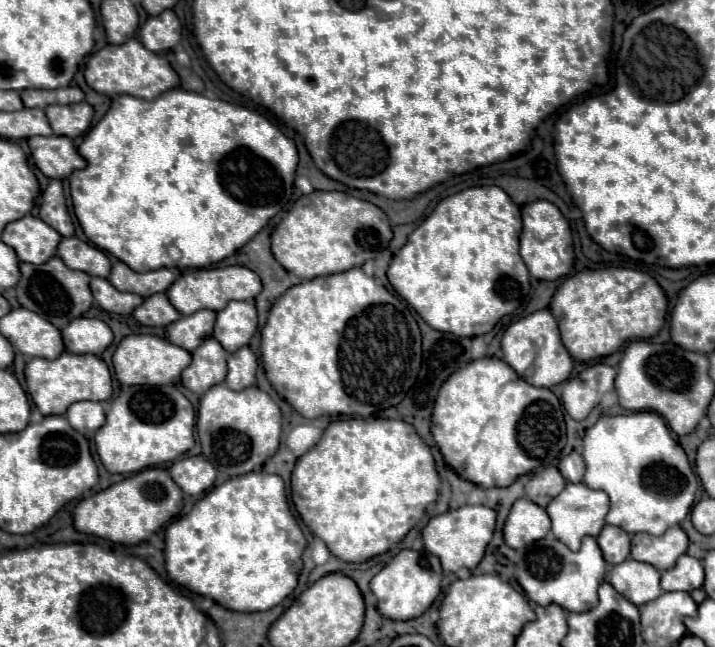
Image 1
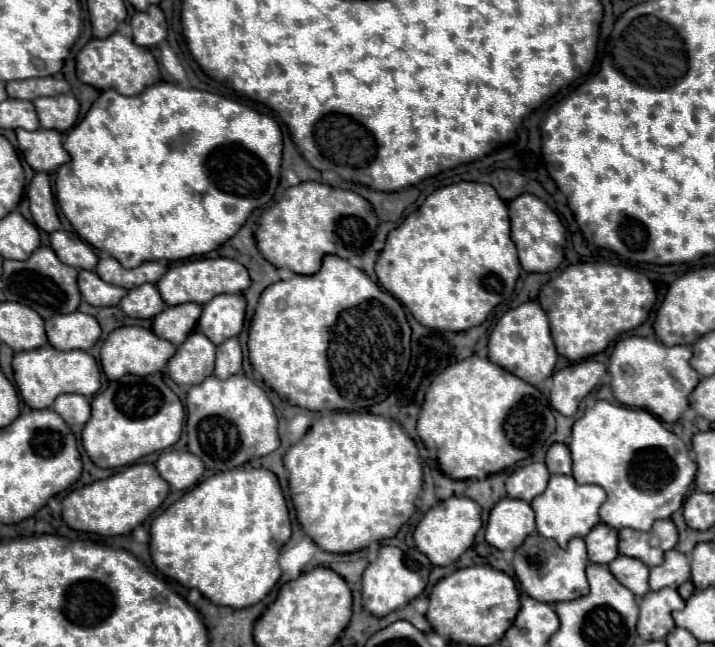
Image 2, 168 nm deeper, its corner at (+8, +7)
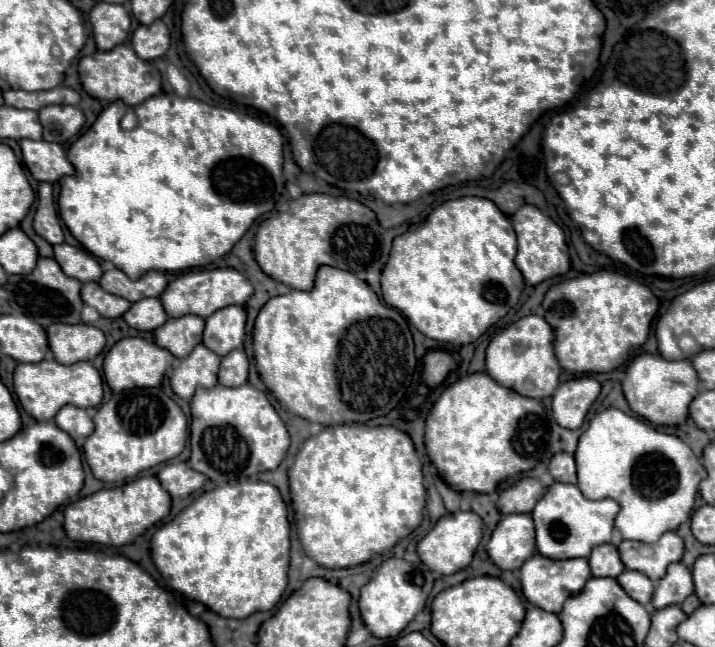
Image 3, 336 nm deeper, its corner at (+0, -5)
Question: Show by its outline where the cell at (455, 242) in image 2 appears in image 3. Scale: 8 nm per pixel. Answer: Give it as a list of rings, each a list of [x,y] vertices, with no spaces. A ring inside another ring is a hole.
[[[476,196],[448,200],[438,206],[420,228],[394,238],[390,258],[382,270],[382,298],[388,306],[400,310],[424,336],[440,342],[470,344],[516,306],[524,278],[514,264],[514,256],[514,228],[494,202]]]

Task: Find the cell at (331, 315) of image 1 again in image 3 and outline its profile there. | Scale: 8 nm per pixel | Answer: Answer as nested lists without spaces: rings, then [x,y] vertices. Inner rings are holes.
[[[320,266],[318,272],[316,272],[316,282],[314,282],[314,288],[310,292],[302,292],[302,290],[292,290],[284,296],[274,296],[270,298],[262,310],[258,312],[256,316],[256,324],[254,324],[254,360],[256,360],[256,368],[258,368],[258,374],[262,378],[262,382],[266,384],[266,388],[276,396],[276,400],[292,414],[300,416],[300,418],[306,418],[310,422],[318,422],[322,426],[334,426],[334,424],[348,424],[348,422],[368,422],[372,418],[378,418],[378,416],[384,416],[388,414],[398,402],[400,398],[404,396],[406,388],[410,386],[410,380],[412,380],[412,374],[414,374],[414,368],[416,368],[416,358],[414,358],[414,342],[412,342],[412,334],[410,334],[410,328],[408,328],[408,322],[406,318],[382,304],[378,300],[378,296],[374,294],[374,290],[358,280],[352,272],[346,272],[346,270],[338,270],[338,268],[332,268],[332,266]]]

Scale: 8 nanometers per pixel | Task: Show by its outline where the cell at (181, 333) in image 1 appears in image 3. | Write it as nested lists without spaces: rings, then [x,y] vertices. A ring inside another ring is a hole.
[[[182,316],[182,318],[170,318],[164,326],[154,330],[154,340],[172,356],[184,358],[196,344],[202,342],[204,332],[204,318],[200,316]]]

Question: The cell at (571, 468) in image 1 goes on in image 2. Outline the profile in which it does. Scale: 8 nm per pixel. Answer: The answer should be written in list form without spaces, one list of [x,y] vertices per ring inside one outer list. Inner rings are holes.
[[[552,444],[546,452],[546,466],[550,474],[572,474],[572,458],[566,444]]]

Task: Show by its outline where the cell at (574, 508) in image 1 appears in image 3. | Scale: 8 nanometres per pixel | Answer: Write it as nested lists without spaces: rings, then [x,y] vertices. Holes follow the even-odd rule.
[[[554,482],[546,494],[536,502],[532,510],[532,520],[536,526],[536,550],[542,556],[554,560],[568,560],[568,558],[588,558],[592,548],[610,542],[614,530],[614,518],[620,506],[612,498],[602,500],[588,500],[582,496],[580,488],[574,484],[560,484]]]

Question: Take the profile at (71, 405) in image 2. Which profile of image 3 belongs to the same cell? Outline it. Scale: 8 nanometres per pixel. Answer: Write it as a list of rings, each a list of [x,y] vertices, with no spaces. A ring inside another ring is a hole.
[[[76,406],[60,408],[60,412],[54,416],[54,422],[60,430],[68,432],[72,438],[76,438],[76,436],[86,438],[92,434],[92,428],[94,428],[88,412],[82,408],[76,408]]]

